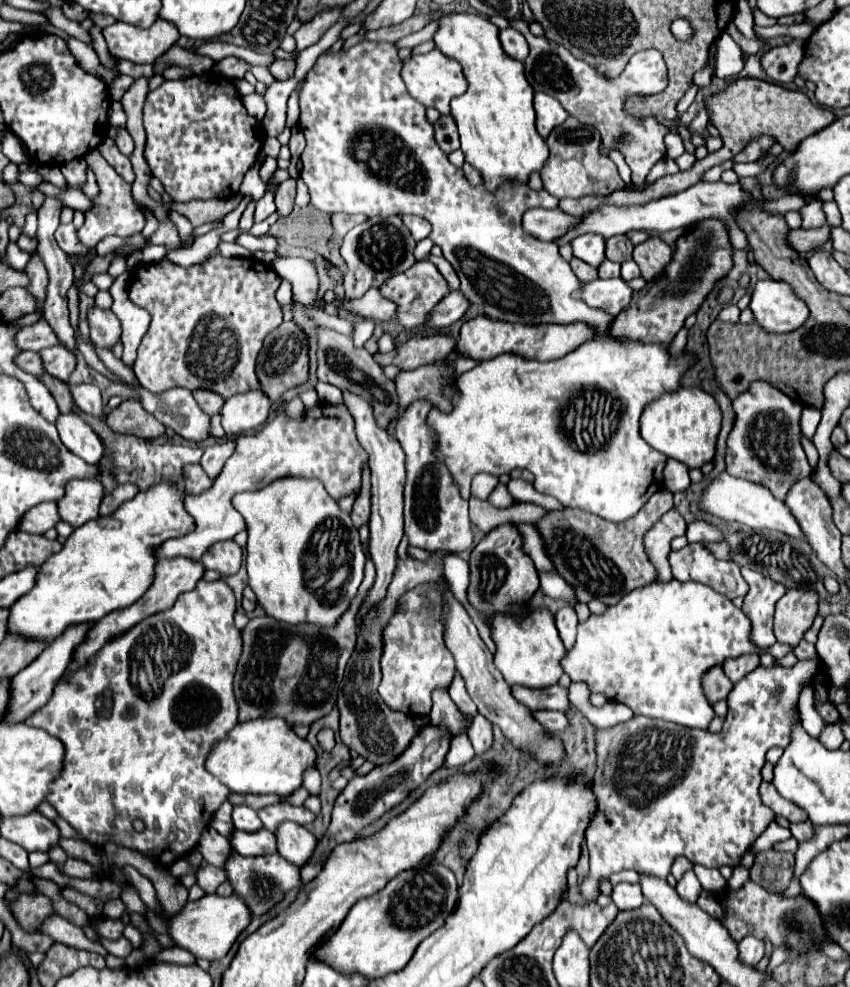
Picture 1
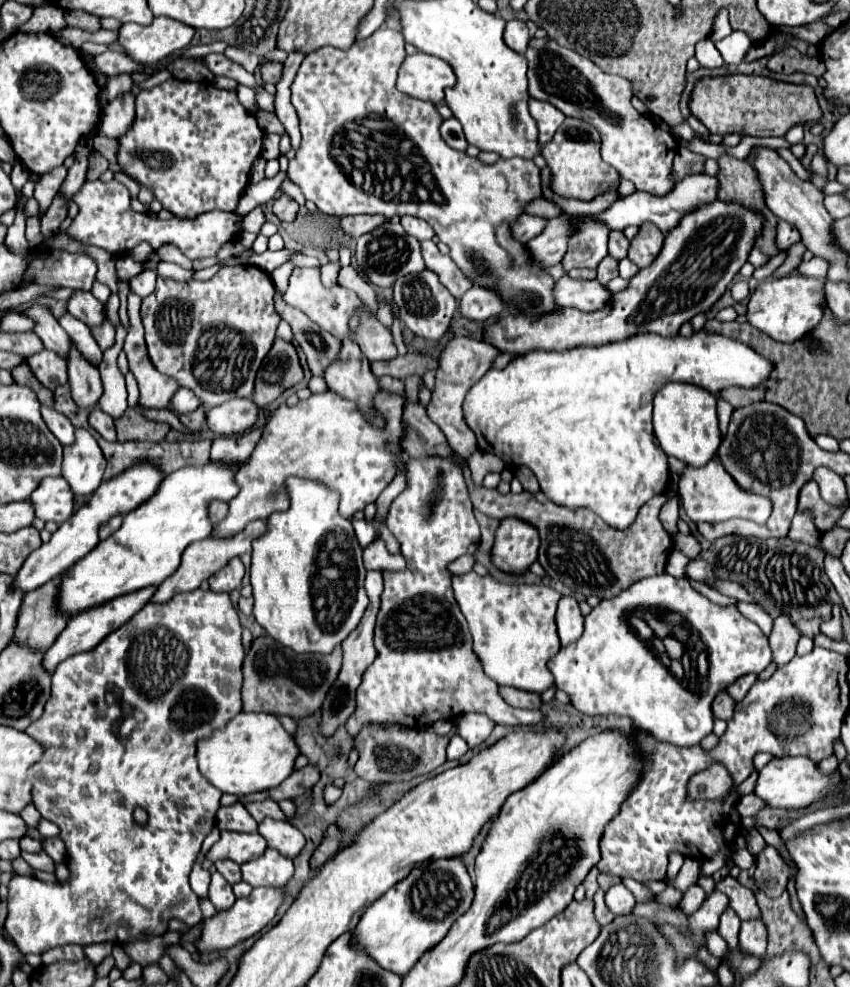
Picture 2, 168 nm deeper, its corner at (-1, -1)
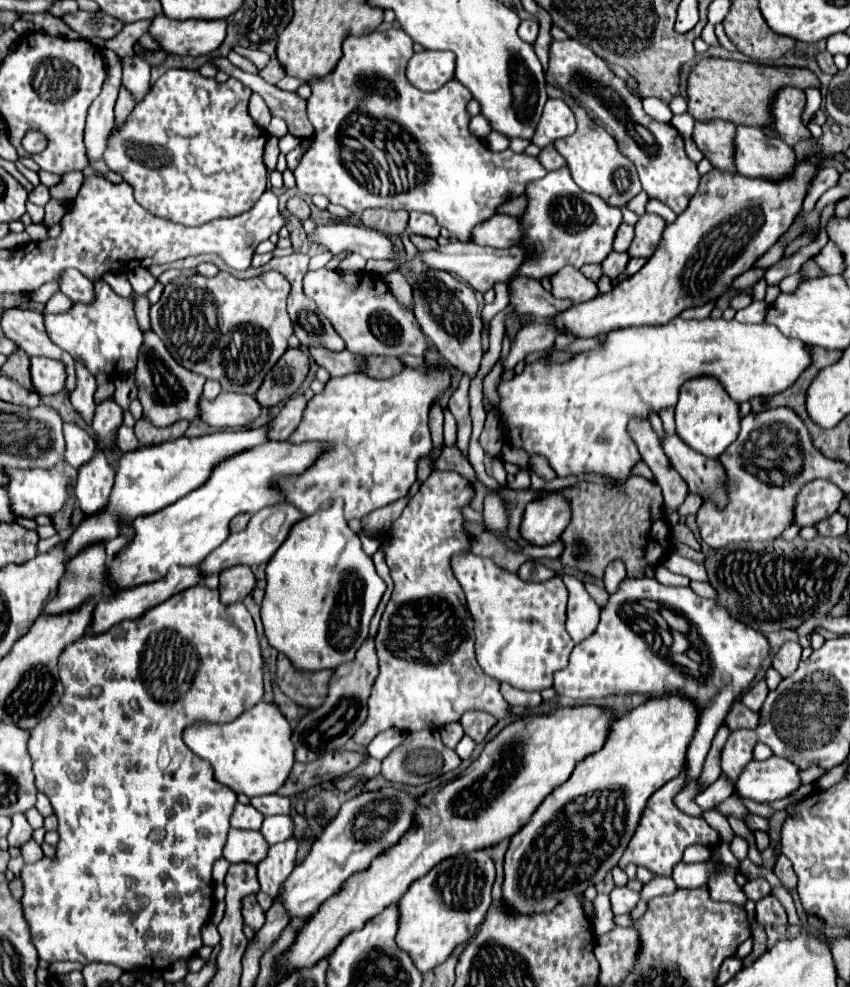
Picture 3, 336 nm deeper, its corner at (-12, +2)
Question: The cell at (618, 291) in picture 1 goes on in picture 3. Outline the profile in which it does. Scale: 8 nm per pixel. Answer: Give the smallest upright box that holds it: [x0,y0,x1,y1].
[550,268,598,304]

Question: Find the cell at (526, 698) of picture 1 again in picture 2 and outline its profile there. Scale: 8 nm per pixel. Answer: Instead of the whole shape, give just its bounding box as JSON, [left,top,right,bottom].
[499,687,541,709]

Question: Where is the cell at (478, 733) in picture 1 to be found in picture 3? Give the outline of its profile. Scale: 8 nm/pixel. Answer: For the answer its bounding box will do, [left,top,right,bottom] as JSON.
[460,712,498,742]

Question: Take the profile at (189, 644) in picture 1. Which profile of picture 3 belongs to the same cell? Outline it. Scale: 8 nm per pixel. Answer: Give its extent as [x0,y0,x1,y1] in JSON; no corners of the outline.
[22,584,262,970]

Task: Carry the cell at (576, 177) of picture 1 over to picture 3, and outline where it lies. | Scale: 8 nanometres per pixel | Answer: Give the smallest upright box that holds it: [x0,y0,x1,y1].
[554,100,642,206]

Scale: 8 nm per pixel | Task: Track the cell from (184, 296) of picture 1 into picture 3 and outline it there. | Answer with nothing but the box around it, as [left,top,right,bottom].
[150,272,294,394]

